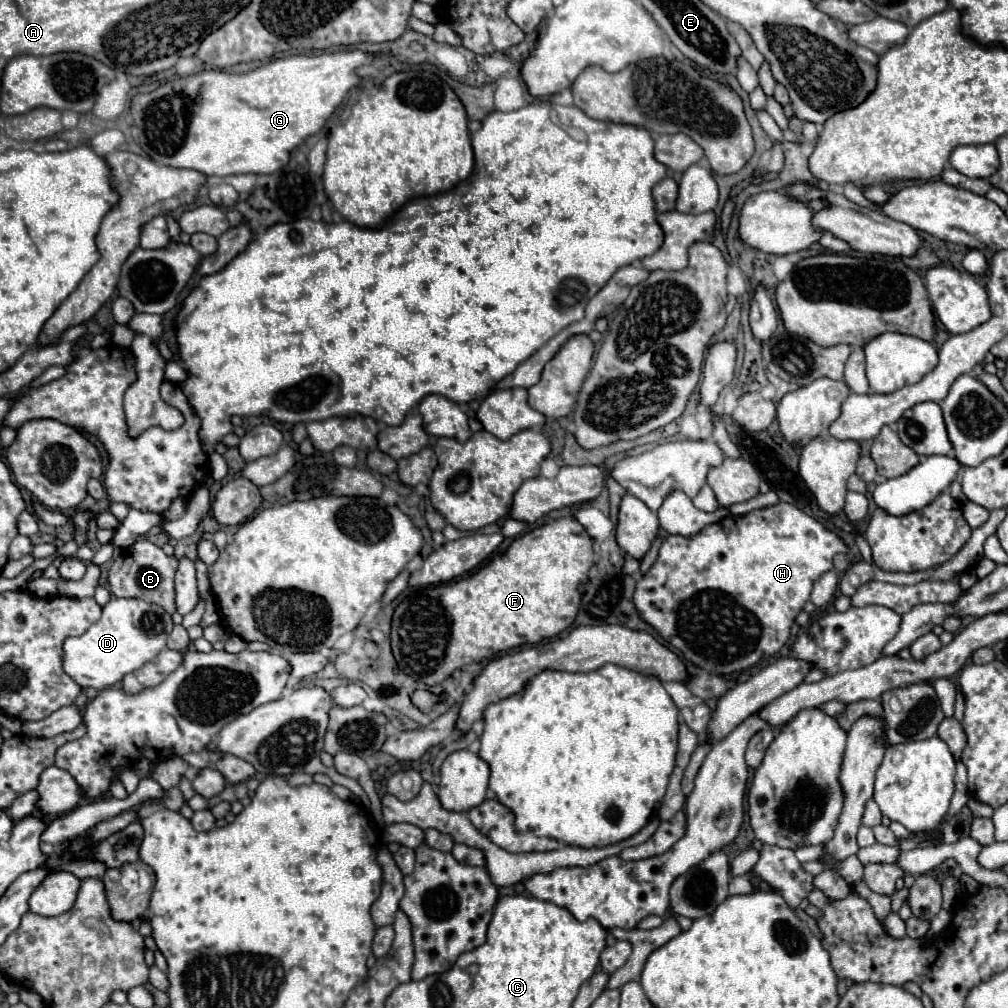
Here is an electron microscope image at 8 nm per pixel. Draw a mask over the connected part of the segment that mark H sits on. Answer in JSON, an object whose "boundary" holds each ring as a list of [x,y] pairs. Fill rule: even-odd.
{"boundary":[[[777,502],[773,506],[767,506],[767,508],[759,508],[759,510],[753,510],[745,516],[725,516],[721,518],[719,522],[715,524],[709,524],[707,528],[703,528],[699,534],[691,536],[691,538],[685,538],[685,536],[667,536],[659,548],[659,556],[653,564],[653,568],[637,580],[637,588],[635,588],[635,594],[633,594],[633,604],[635,604],[635,610],[639,614],[639,618],[647,624],[651,624],[655,628],[655,632],[665,640],[665,642],[671,642],[671,646],[675,646],[683,658],[687,662],[691,662],[693,666],[699,666],[703,670],[707,670],[709,674],[719,674],[719,676],[729,676],[733,672],[741,672],[741,670],[747,670],[751,666],[755,666],[757,662],[765,660],[765,658],[771,658],[773,654],[777,654],[785,642],[789,640],[789,628],[791,624],[795,622],[795,618],[799,616],[799,612],[803,610],[803,604],[809,600],[809,594],[811,594],[811,588],[813,588],[813,582],[823,574],[827,572],[829,568],[833,568],[833,556],[835,554],[845,554],[847,552],[847,546],[831,532],[827,530],[823,524],[819,524],[815,518],[807,516],[803,510],[799,510],[797,506],[789,504],[789,502]]]}

